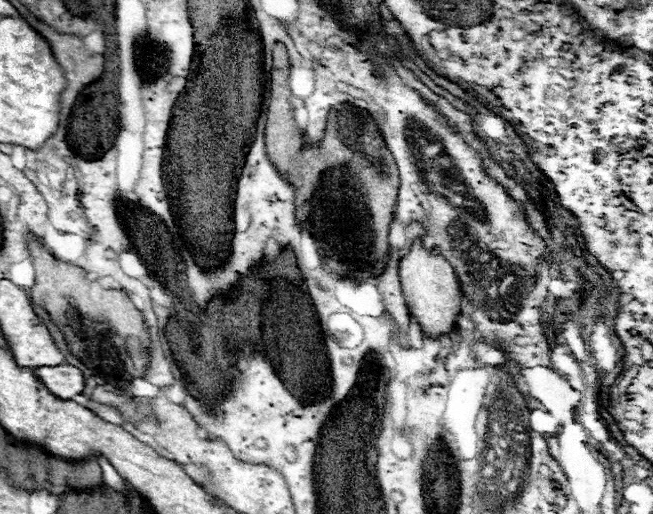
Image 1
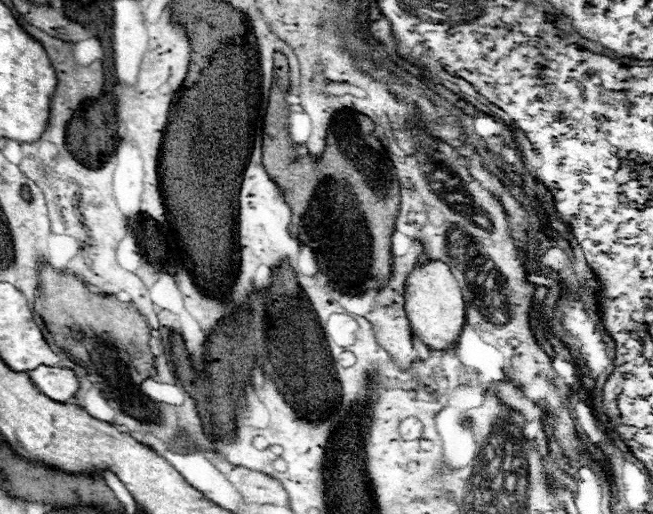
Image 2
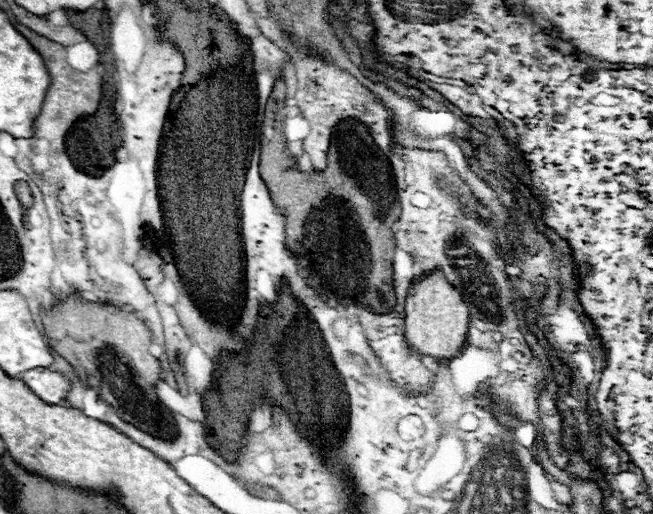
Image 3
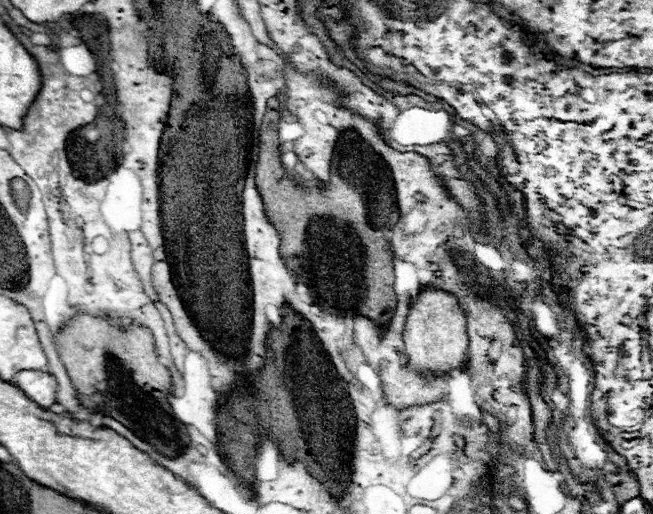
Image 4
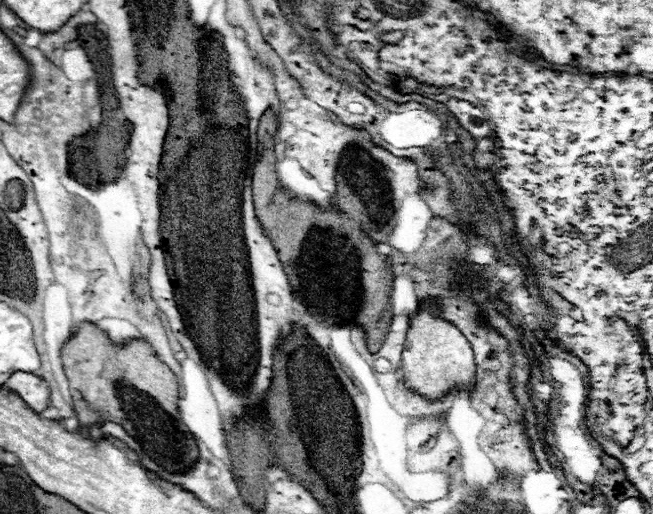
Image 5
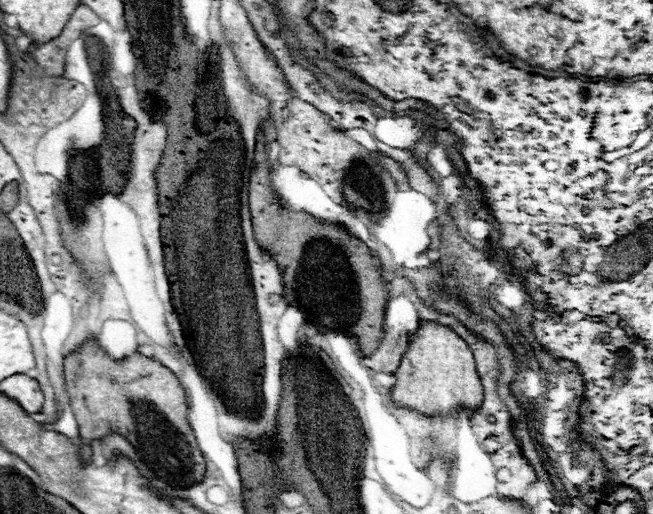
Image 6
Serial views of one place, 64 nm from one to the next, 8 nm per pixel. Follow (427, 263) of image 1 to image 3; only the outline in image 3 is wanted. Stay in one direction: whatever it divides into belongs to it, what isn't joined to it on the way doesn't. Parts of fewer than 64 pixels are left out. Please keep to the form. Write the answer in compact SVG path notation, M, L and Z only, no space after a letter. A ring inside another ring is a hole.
M436 270L428 278L420 278L410 296L406 296L406 342L420 356L430 356L436 362L450 362L464 346L468 332L468 308L452 284Z

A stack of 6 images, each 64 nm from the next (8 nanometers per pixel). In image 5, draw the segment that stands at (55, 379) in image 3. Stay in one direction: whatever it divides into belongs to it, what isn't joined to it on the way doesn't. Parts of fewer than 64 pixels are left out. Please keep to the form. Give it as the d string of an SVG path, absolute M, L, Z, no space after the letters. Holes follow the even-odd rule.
M16 372L4 382L4 386L16 392L34 412L42 412L48 408L50 390L42 378L28 372Z

